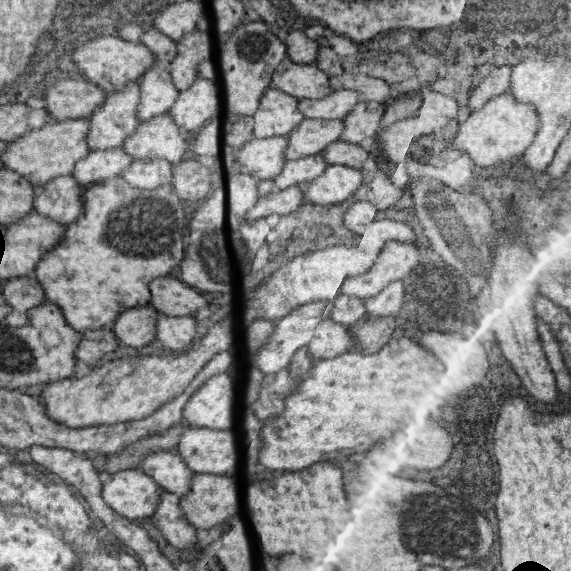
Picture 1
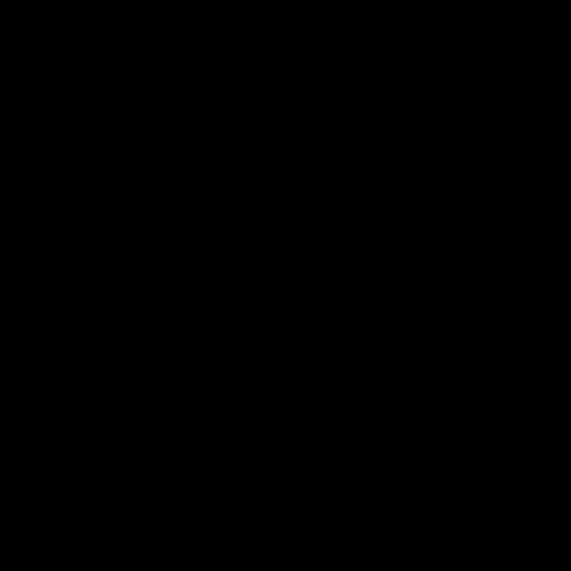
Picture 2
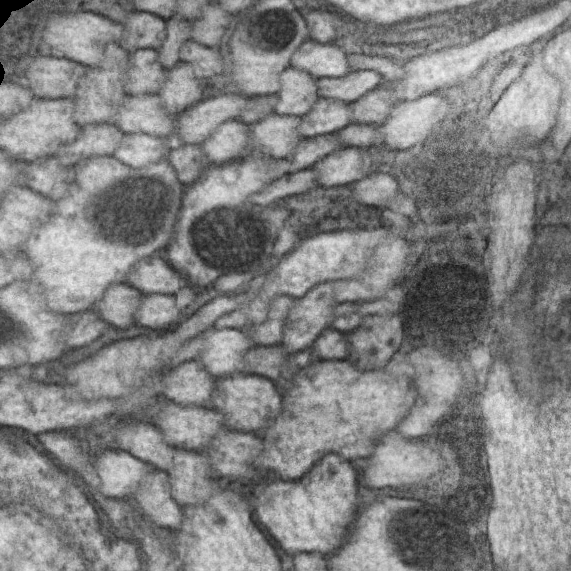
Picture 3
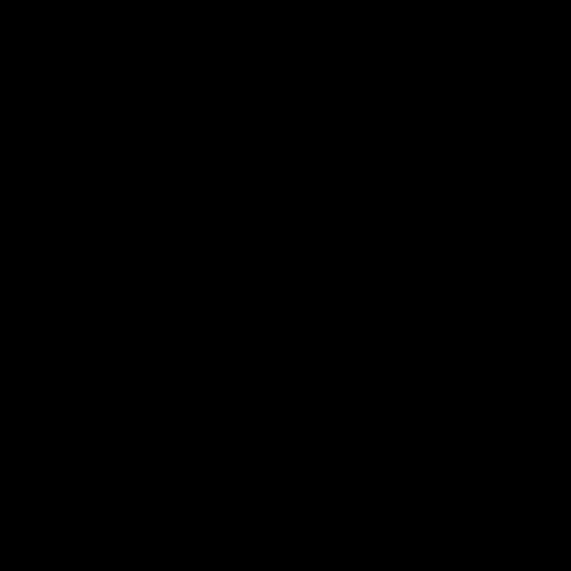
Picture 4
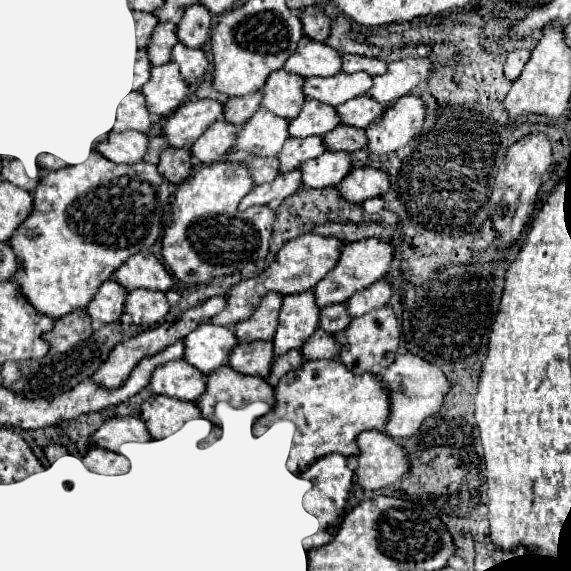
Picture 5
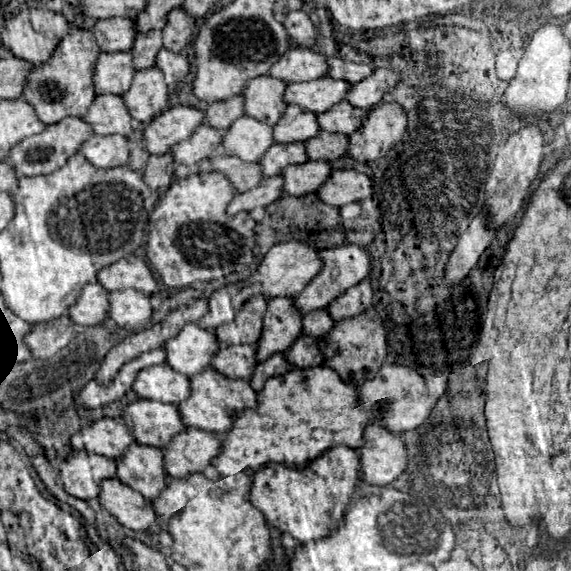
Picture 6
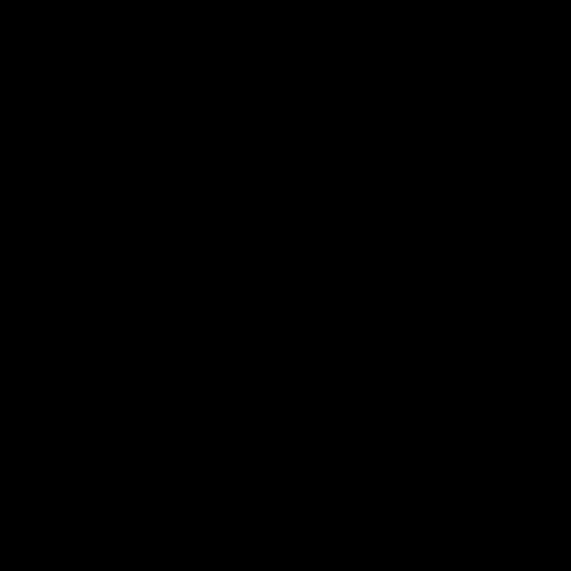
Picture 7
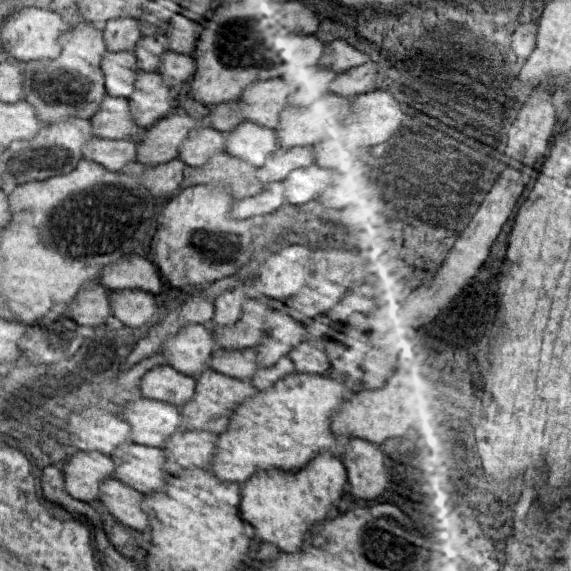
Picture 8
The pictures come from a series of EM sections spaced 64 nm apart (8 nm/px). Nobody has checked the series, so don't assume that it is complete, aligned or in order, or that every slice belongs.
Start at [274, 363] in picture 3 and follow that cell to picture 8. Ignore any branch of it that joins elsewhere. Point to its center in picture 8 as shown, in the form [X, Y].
[234, 364]

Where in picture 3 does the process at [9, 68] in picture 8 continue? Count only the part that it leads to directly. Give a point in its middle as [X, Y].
[49, 77]

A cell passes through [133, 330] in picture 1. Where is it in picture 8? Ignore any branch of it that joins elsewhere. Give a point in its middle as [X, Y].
[91, 306]

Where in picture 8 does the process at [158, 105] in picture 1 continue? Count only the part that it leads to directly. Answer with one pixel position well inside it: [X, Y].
[118, 68]

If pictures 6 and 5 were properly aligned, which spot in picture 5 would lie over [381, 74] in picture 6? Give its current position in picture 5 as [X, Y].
[391, 69]

